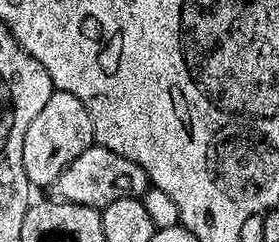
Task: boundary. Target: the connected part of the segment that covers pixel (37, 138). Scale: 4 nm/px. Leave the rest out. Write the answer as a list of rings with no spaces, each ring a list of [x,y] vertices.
[[[54,89],[51,100],[43,104],[43,109],[39,111],[39,116],[31,120],[31,125],[27,127],[27,136],[23,136],[23,172],[27,172],[27,180],[30,187],[45,186],[52,187],[54,180],[83,152],[88,146],[94,145],[93,125],[91,116],[87,116],[87,108],[71,92]]]

